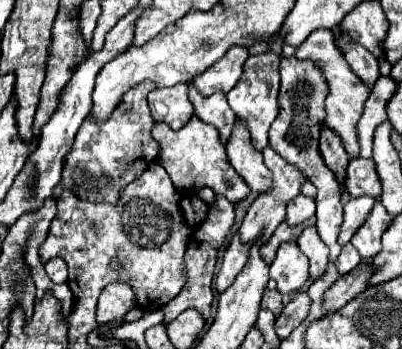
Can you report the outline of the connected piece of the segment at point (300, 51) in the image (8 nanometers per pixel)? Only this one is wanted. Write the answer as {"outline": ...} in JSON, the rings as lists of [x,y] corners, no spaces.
{"outline":[[[328,29],[312,31],[312,35],[302,45],[296,47],[294,57],[296,59],[308,59],[322,71],[322,75],[324,75],[324,79],[328,83],[328,89],[330,89],[330,93],[328,93],[328,97],[324,101],[326,103],[326,123],[328,123],[330,129],[334,129],[342,137],[342,143],[344,143],[348,155],[358,157],[358,141],[356,141],[354,125],[358,123],[358,119],[362,115],[364,101],[370,95],[370,87],[366,83],[360,83],[360,79],[356,79],[356,73],[348,67],[346,59],[342,57],[342,53],[338,51],[338,47],[334,43],[332,31],[328,31]]]}

